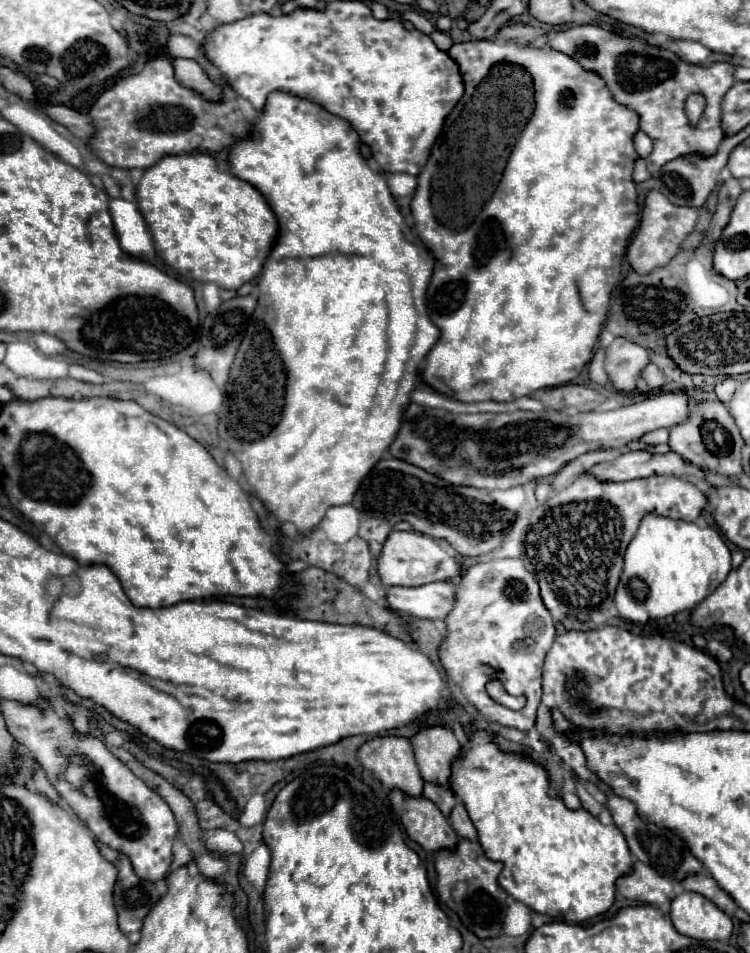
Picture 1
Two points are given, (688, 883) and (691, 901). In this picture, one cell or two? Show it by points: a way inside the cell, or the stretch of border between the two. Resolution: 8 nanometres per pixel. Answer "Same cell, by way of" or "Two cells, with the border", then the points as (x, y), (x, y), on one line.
Two cells, with the border (681, 890), (702, 894), (713, 902), (717, 908), (720, 908), (722, 911), (725, 911), (725, 914), (734, 918)

